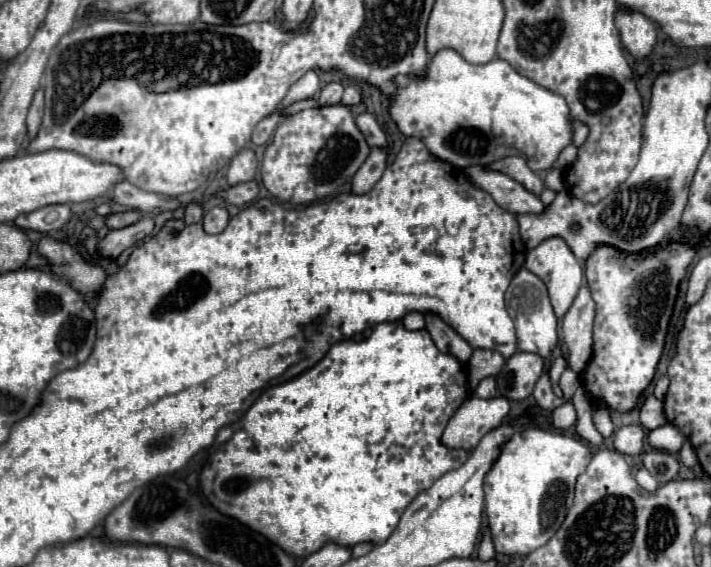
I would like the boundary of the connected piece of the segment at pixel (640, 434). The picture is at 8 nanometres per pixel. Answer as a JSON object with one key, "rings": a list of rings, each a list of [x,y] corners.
{"rings":[[[637,425],[621,427],[613,435],[613,445],[623,455],[639,455],[643,445],[645,445],[645,431],[643,431],[643,427],[637,427]]]}

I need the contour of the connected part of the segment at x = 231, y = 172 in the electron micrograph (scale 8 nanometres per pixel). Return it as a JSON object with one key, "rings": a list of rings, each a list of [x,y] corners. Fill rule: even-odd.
{"rings":[[[243,149],[229,163],[227,183],[237,185],[243,181],[251,181],[255,177],[255,171],[257,171],[257,159],[255,159],[253,149]]]}

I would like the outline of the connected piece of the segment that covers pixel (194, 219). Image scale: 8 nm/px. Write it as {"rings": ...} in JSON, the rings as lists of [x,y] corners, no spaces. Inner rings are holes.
{"rings":[[[191,203],[185,207],[185,223],[191,225],[191,223],[199,223],[203,217],[203,209],[197,205],[197,203]]]}

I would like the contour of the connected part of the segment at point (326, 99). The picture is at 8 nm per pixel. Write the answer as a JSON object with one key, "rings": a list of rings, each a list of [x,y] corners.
{"rings":[[[329,83],[321,89],[319,105],[337,105],[337,103],[341,103],[341,95],[343,95],[343,85],[341,83]]]}

